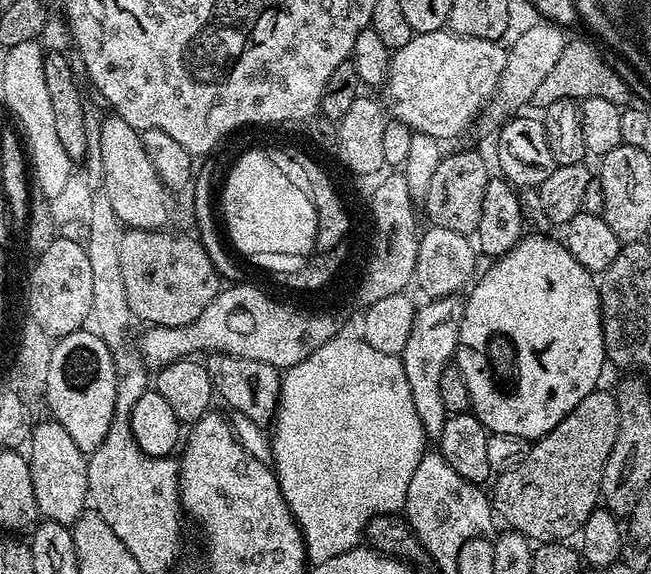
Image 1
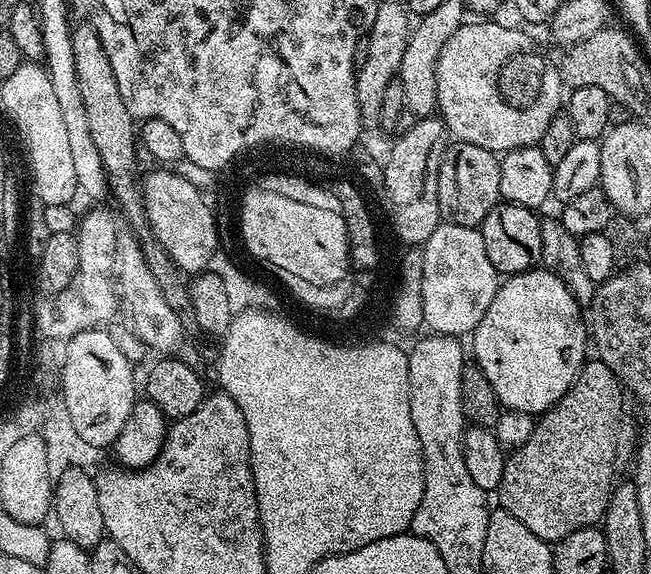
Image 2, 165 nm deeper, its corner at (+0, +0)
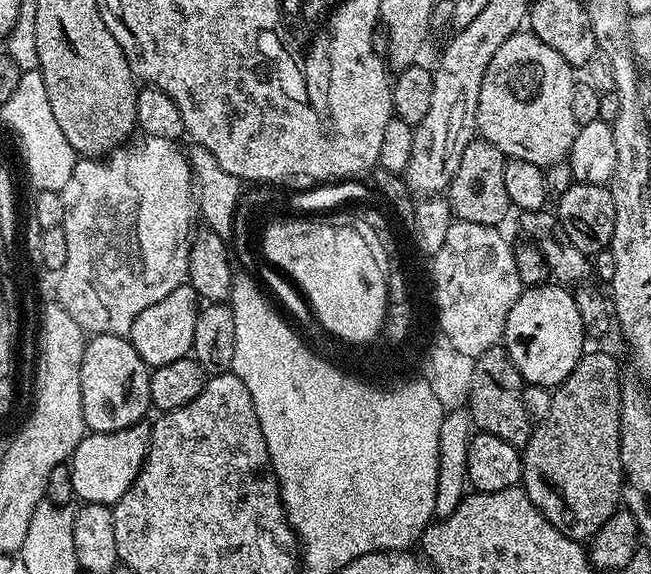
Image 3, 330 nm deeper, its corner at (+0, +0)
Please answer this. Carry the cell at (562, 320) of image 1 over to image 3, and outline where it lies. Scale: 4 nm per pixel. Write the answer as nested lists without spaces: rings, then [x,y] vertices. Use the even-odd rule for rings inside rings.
[[[555,282],[525,287],[514,306],[510,306],[502,347],[525,385],[537,384],[555,389],[574,370],[586,351],[586,337],[575,295]]]

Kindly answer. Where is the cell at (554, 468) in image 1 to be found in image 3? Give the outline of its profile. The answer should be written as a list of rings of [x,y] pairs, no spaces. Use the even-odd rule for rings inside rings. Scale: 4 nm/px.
[[[585,351],[569,376],[556,385],[550,414],[533,427],[532,436],[522,449],[524,493],[537,510],[571,540],[587,541],[622,504],[624,475],[618,442],[621,383],[620,364],[610,353]]]

